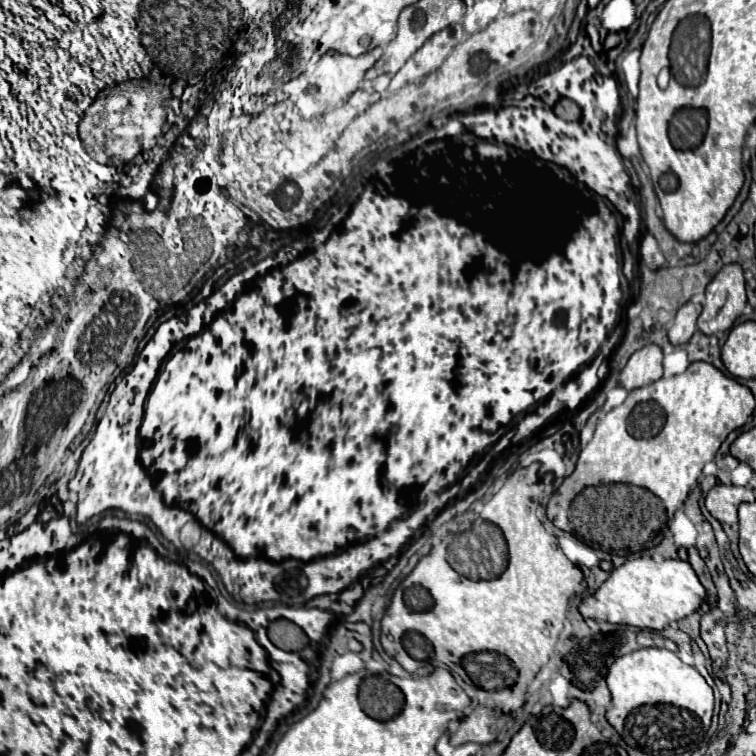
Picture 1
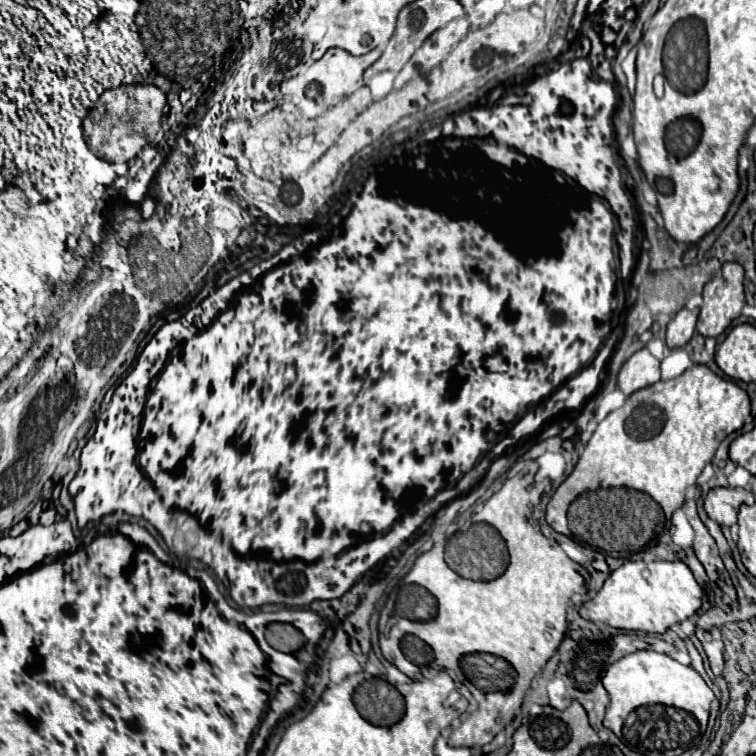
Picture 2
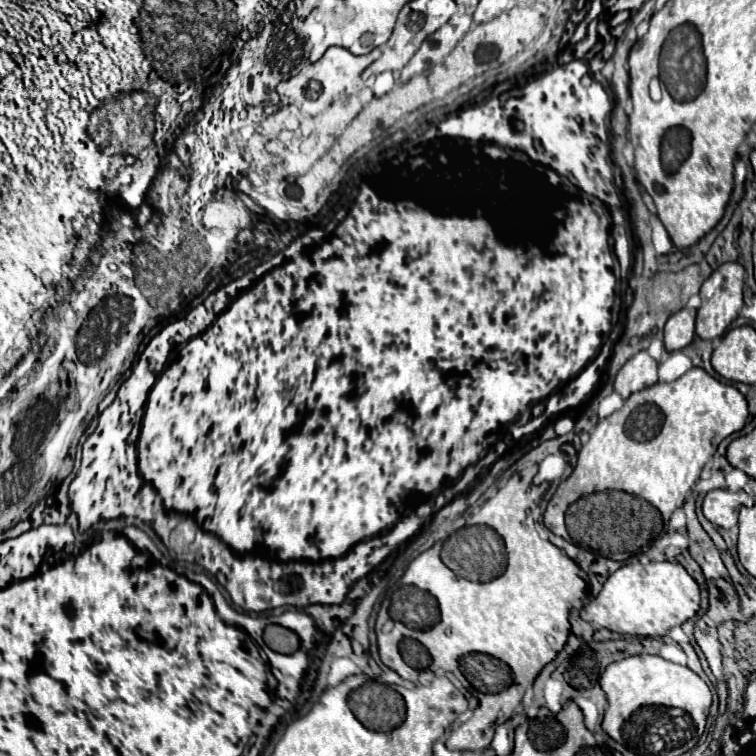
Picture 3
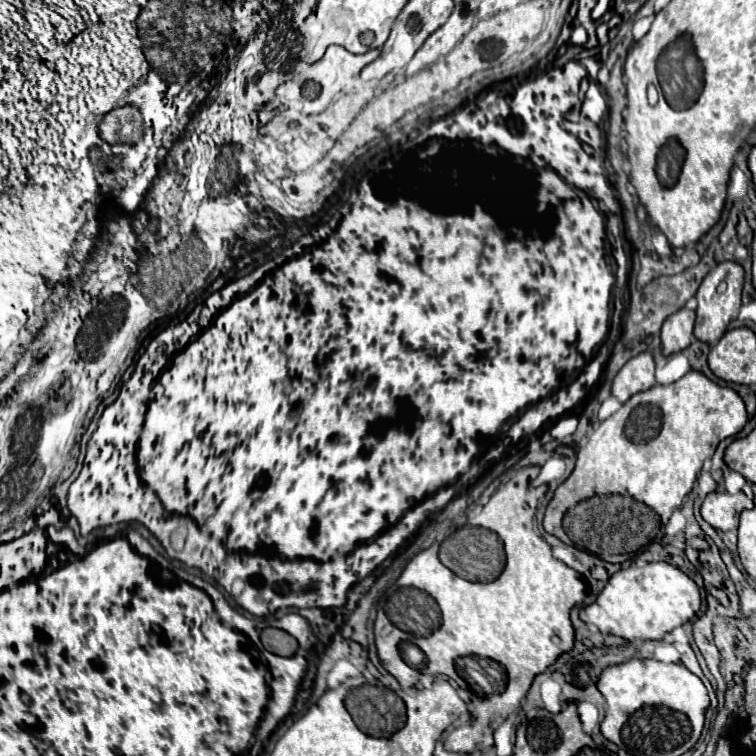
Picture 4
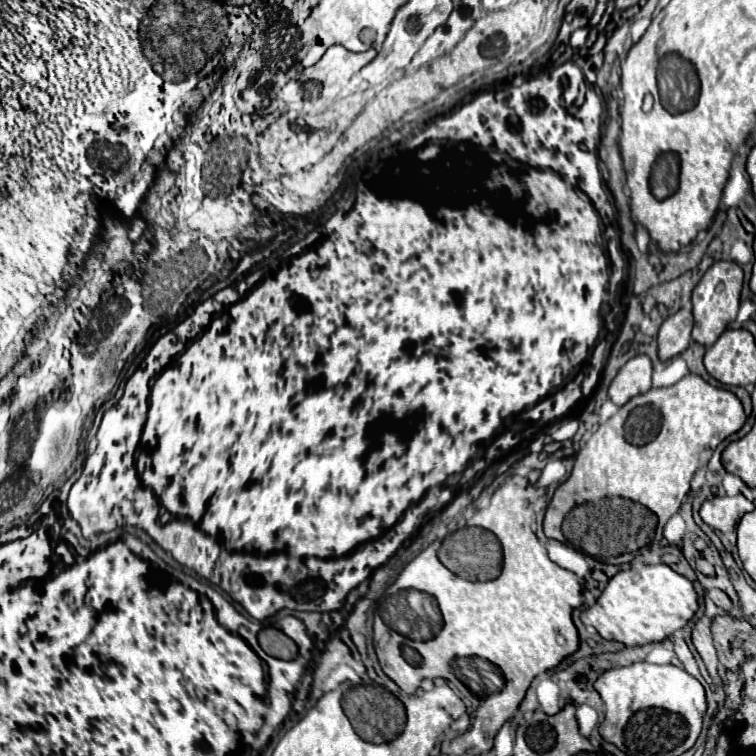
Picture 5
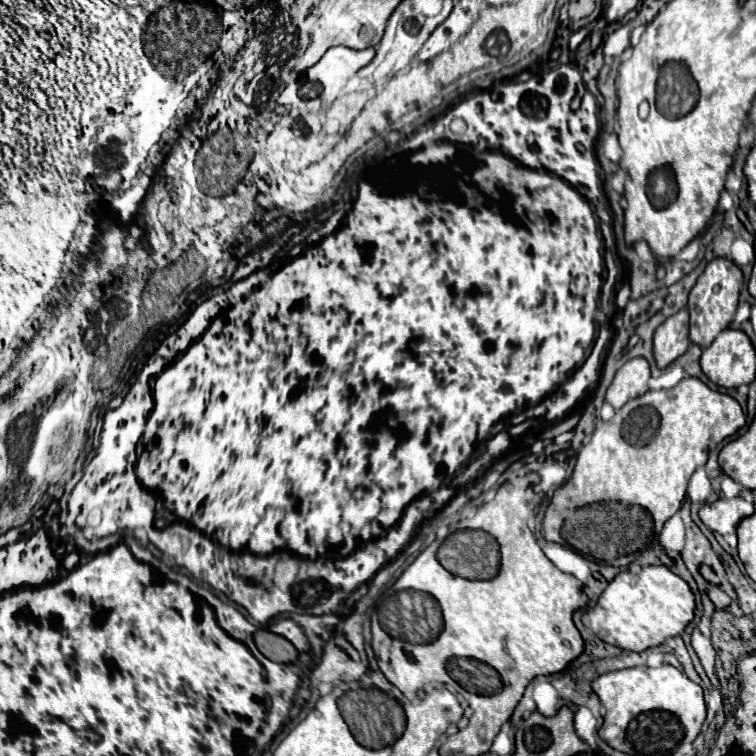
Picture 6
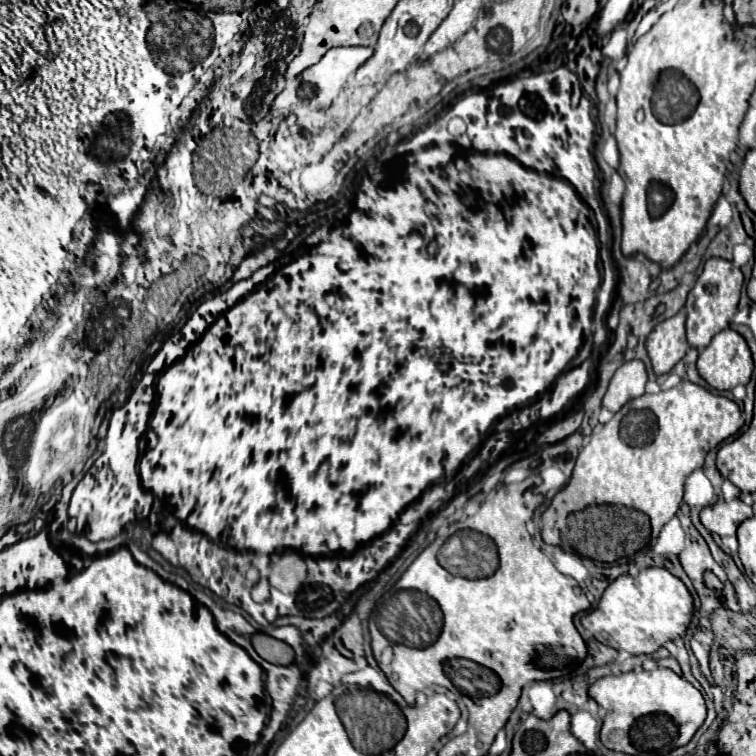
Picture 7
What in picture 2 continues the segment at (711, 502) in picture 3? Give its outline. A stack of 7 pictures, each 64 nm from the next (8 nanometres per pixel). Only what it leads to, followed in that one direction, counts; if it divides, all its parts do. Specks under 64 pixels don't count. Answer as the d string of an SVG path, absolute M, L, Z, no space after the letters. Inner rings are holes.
M712 488L704 500L704 510L720 526L736 524L736 514L740 504L752 504L752 492L744 488Z

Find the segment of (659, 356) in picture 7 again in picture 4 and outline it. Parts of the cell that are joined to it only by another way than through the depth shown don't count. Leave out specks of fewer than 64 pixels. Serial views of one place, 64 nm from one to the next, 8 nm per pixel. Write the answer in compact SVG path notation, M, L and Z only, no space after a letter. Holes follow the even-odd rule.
M682 308L666 318L662 326L662 354L670 356L690 346L694 330L694 310Z

